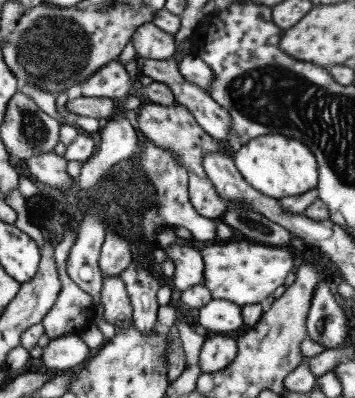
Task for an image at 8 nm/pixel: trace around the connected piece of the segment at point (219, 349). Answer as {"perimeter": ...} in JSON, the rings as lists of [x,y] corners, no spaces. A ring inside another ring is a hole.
{"perimeter":[[[227,333],[209,334],[199,349],[198,366],[201,374],[225,369],[237,351],[235,336]]]}

